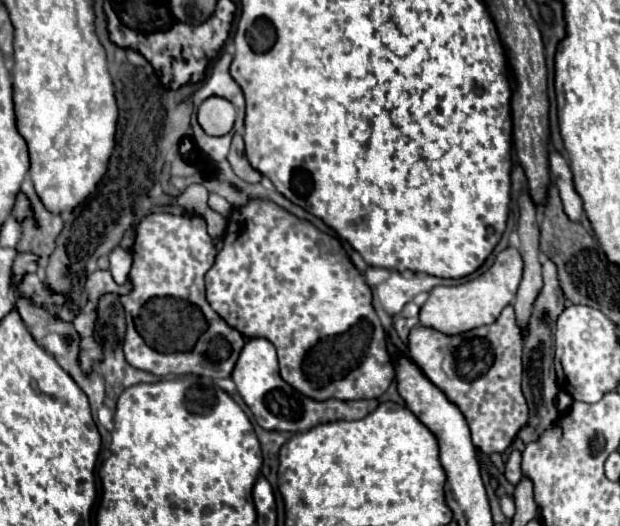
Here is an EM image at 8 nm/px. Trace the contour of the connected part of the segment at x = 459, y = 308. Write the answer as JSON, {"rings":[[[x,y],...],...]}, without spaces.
{"rings":[[[507,247],[497,255],[495,263],[479,277],[469,279],[467,283],[461,283],[461,285],[435,287],[429,293],[427,303],[421,307],[419,319],[423,325],[433,327],[447,335],[455,335],[455,333],[463,333],[481,325],[489,325],[499,317],[503,307],[507,307],[511,299],[515,297],[519,281],[521,281],[521,273],[523,273],[521,253],[515,247]]]}

